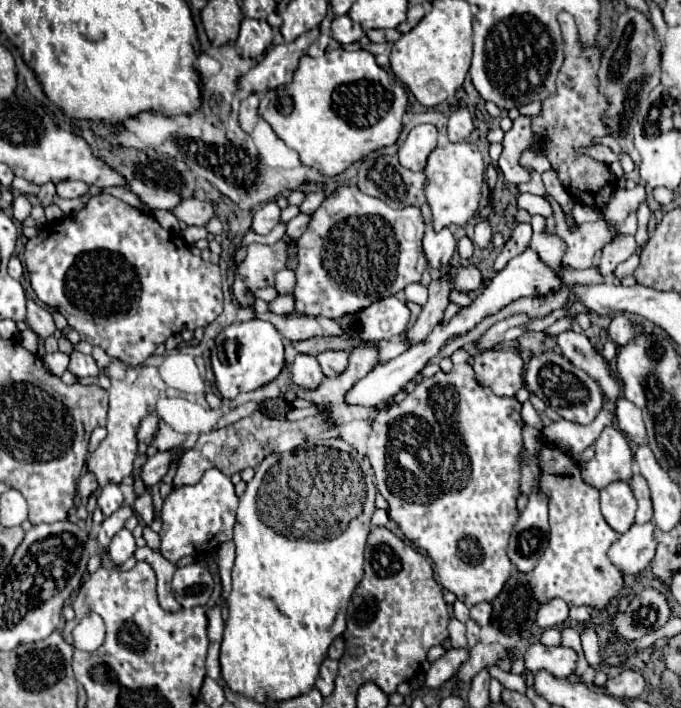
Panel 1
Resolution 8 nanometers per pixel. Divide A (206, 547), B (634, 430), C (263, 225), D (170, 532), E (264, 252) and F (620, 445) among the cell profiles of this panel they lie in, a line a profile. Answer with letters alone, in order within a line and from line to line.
A D
B
C
E
F

